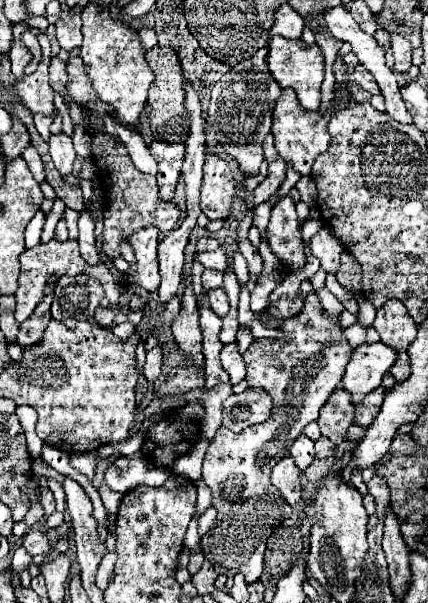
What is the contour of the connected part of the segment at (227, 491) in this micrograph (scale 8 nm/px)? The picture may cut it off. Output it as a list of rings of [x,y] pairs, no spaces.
[[[309,293],[303,311],[287,319],[281,329],[285,337],[253,339],[243,353],[247,365],[245,379],[249,379],[249,385],[263,387],[273,397],[269,421],[247,427],[237,435],[227,427],[219,427],[209,443],[201,469],[201,481],[213,491],[213,507],[217,509],[215,525],[201,539],[203,555],[213,563],[217,573],[225,573],[229,579],[243,573],[247,585],[259,581],[265,543],[293,511],[269,483],[269,473],[277,459],[289,453],[289,447],[301,435],[303,427],[317,419],[321,405],[339,385],[345,365],[349,363],[349,353],[353,351],[343,337],[337,317],[323,311],[315,293]]]

